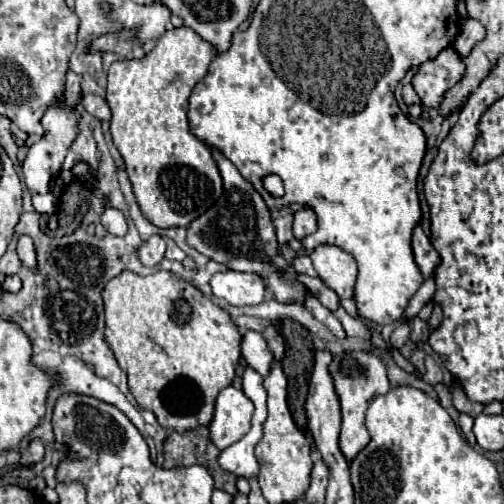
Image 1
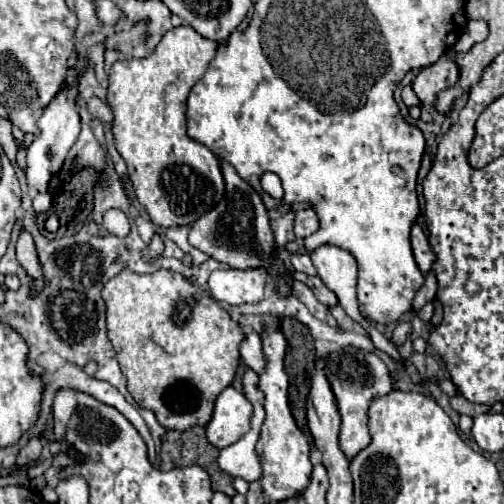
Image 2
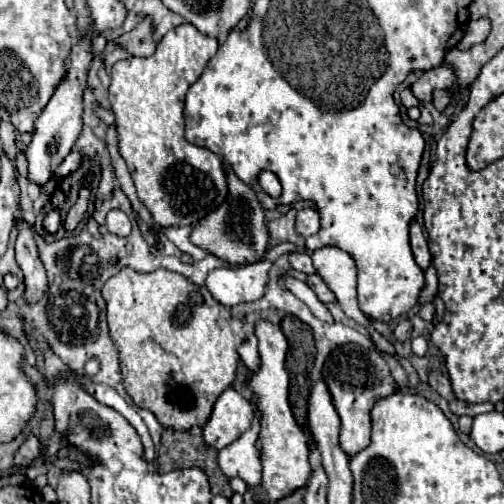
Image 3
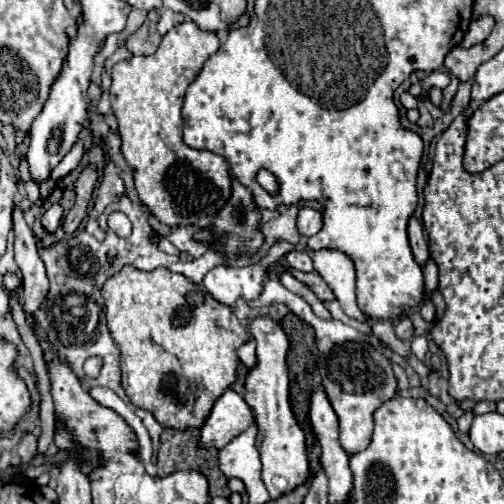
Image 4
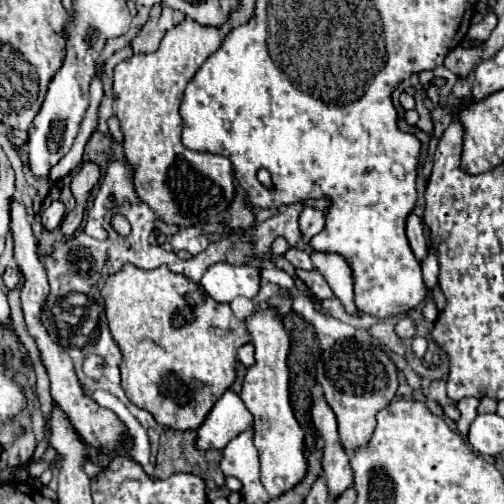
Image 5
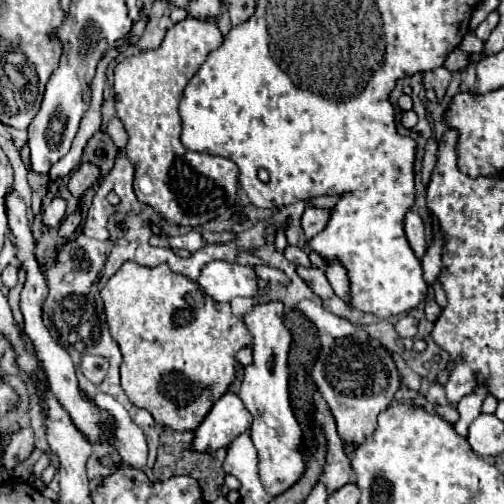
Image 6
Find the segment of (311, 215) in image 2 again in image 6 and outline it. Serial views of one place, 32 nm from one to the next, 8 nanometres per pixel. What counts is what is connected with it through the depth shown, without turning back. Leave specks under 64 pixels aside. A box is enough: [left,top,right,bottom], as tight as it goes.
[302,206,330,240]

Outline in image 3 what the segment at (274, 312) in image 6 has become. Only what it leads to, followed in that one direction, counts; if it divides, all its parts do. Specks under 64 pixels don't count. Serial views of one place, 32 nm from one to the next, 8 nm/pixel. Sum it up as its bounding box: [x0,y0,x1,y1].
[250,320,312,502]

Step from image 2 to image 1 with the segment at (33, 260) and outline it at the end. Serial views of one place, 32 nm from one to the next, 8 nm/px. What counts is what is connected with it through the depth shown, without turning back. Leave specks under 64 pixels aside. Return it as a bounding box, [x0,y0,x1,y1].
[18,236,36,268]

